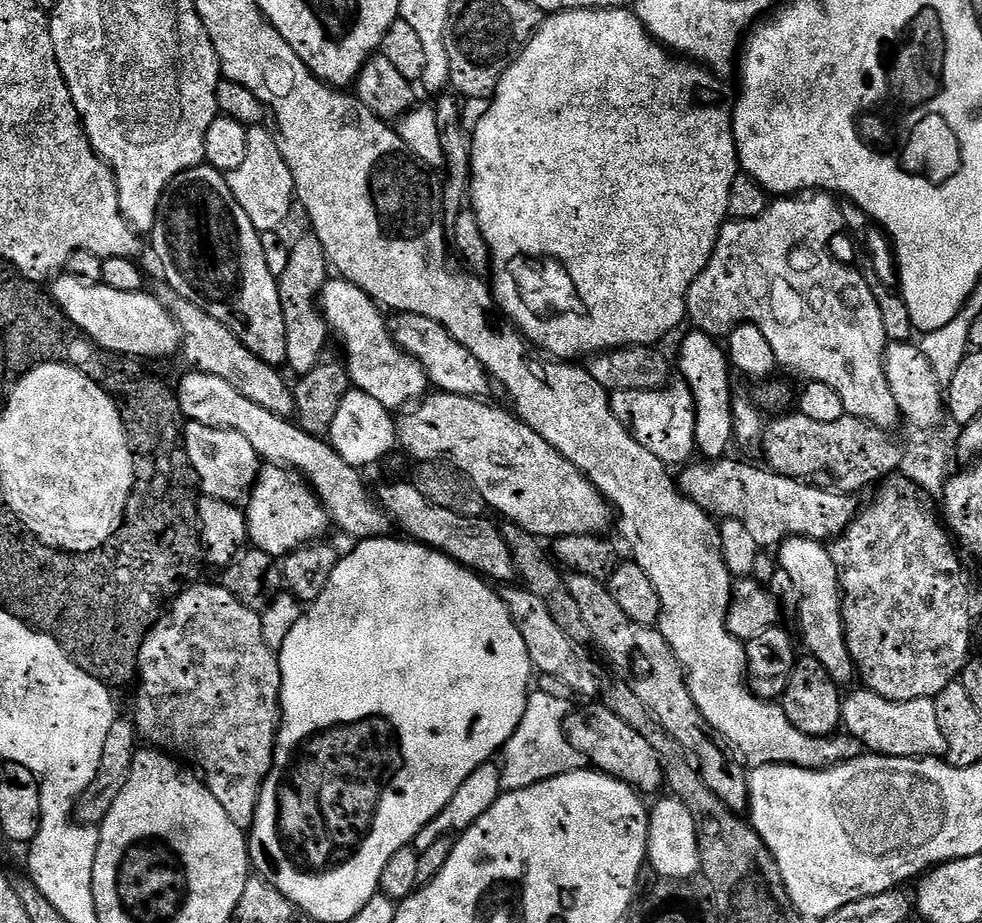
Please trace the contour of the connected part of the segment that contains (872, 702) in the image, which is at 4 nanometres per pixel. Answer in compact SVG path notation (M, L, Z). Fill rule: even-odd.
M867 690L859 691L853 696L843 697L842 724L847 735L860 741L869 753L913 758L940 758L945 755L935 699L914 698L910 702L894 702Z

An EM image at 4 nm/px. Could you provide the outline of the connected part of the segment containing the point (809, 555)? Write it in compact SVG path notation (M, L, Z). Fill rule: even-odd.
M791 536L790 539L779 545L780 561L778 567L790 574L794 586L797 587L797 594L800 596L798 615L800 614L800 636L808 647L807 655L820 663L828 671L830 678L836 681L837 685L844 686L848 679L853 679L854 669L850 650L844 641L844 613L842 611L842 593L840 591L840 579L838 570L834 566L834 558L831 551L821 541L807 540L805 536Z

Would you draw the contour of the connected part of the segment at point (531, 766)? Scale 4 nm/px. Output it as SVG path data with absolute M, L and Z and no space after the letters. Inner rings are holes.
M539 690L528 697L526 714L522 714L522 722L518 722L518 730L502 749L504 761L499 761L500 786L504 792L522 790L526 786L534 786L543 780L561 776L577 767L578 757L574 746L564 733L564 724L570 711L569 701L562 698L550 698L550 694Z

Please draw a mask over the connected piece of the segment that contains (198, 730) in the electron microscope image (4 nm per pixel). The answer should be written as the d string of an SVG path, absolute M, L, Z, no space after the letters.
M196 582L176 596L160 619L149 629L148 637L140 647L140 653L137 658L138 683L135 685L135 688L137 688L134 727L143 739L145 736L152 743L149 745L153 749L165 754L171 754L189 765L192 763L193 766L191 765L191 767L195 769L199 779L210 790L210 794L214 794L214 798L218 798L218 802L222 805L222 810L226 810L226 814L230 814L230 822L234 822L234 826L248 830L251 829L252 819L256 813L256 803L260 797L260 788L264 784L264 779L268 777L268 771L272 769L272 755L276 749L278 717L281 715L280 662L273 648L266 646L266 638L262 638L260 613L242 606L239 598L234 594L230 594L230 590L226 590L219 583L204 583Z

